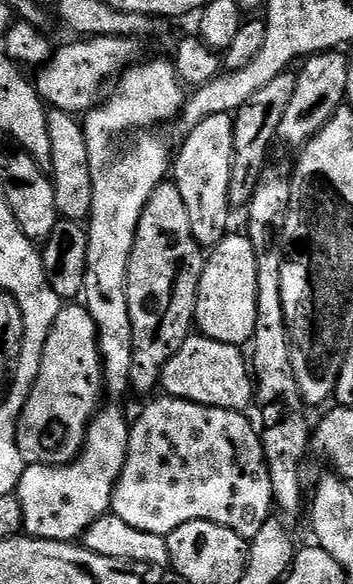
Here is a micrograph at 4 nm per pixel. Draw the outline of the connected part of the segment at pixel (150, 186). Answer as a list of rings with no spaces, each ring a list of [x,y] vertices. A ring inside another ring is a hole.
[[[171,59],[146,60],[127,68],[115,81],[111,89],[112,97],[110,92],[107,99],[97,104],[82,120],[86,134],[86,150],[90,150],[90,178],[94,182],[94,202],[86,221],[88,253],[82,303],[88,309],[90,318],[94,318],[94,326],[98,330],[100,364],[104,368],[103,391],[107,395],[109,392],[112,396],[129,395],[132,386],[130,365],[134,358],[134,330],[130,326],[126,274],[130,266],[130,250],[134,250],[134,234],[138,234],[138,222],[142,218],[142,210],[146,210],[146,202],[150,202],[150,194],[154,194],[156,187],[165,183],[170,176],[170,152],[168,156],[167,146],[158,137],[142,137],[133,148],[128,148],[121,154],[120,164],[116,164],[116,136],[122,135],[123,132],[136,132],[139,128],[152,128],[155,124],[164,124],[175,116],[177,119],[186,103],[186,88],[180,75],[176,73],[175,63]]]

